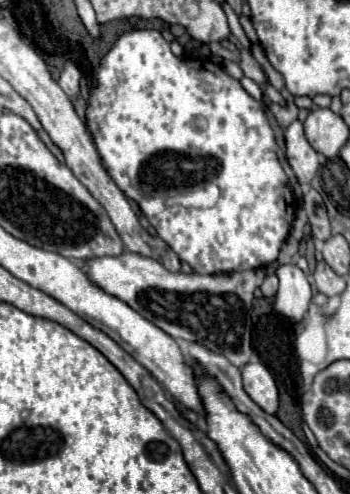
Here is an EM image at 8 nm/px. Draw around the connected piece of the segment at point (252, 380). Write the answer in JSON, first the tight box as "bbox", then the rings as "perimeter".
{"bbox":[243,363,279,415],"perimeter":[[[247,363],[243,367],[243,387],[247,395],[269,415],[275,415],[279,409],[279,393],[273,375],[261,363]]]}

